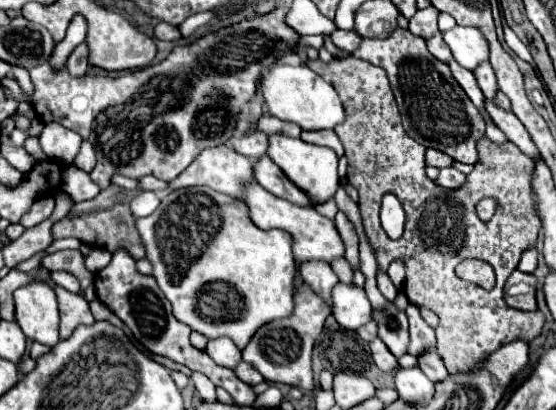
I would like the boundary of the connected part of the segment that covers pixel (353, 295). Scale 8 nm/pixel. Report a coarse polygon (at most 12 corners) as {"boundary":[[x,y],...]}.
{"boundary":[[337,283],[333,317],[345,329],[371,321],[365,289]]}

